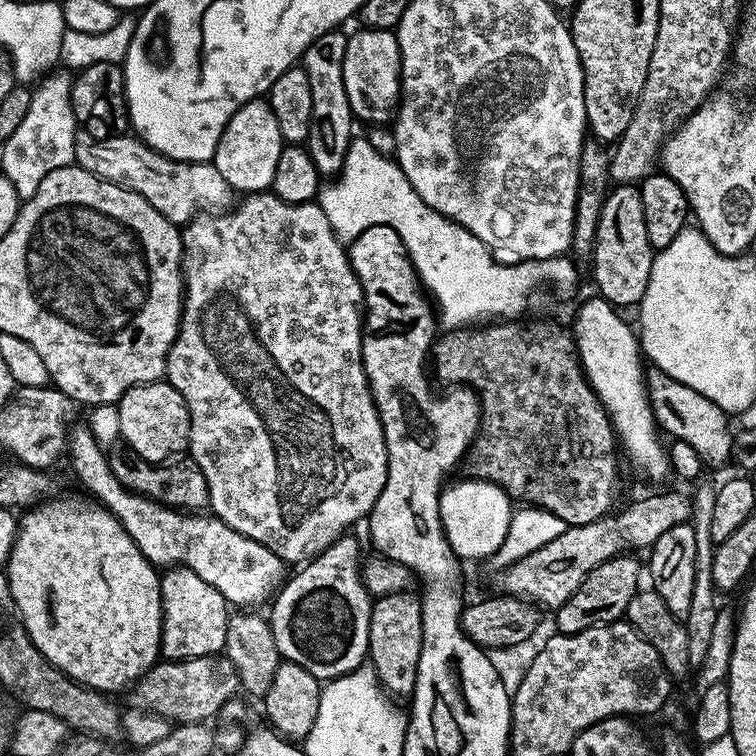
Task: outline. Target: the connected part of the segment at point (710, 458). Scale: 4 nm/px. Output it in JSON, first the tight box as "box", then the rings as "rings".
{"box":[645,367,734,467],"rings":[[[649,367],[645,380],[652,412],[665,435],[670,434],[675,440],[689,443],[698,451],[701,460],[711,467],[720,466],[727,459],[731,459],[734,452],[734,432],[733,429],[730,430],[727,413],[704,395],[666,374],[661,368]]]}

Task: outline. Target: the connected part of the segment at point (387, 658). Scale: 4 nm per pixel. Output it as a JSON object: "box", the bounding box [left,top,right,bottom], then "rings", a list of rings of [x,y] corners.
{"box":[368,591,422,697],"rings":[[[411,591],[396,596],[382,596],[373,603],[370,614],[368,654],[370,667],[376,671],[380,685],[389,697],[411,697],[418,678],[418,658],[422,654],[422,606],[421,597]]]}

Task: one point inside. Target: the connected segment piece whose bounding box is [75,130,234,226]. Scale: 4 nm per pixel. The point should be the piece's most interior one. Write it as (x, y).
(181, 191)

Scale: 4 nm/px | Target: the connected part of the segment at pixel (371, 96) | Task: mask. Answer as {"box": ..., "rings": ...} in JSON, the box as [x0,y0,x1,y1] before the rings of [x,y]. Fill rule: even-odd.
{"box":[342,27,400,125],"rings":[[[361,27],[360,32],[351,33],[346,42],[346,58],[342,62],[342,78],[346,82],[346,98],[350,98],[350,110],[357,121],[365,120],[365,125],[391,125],[400,106],[400,47],[395,31],[374,30],[373,28]]]}

